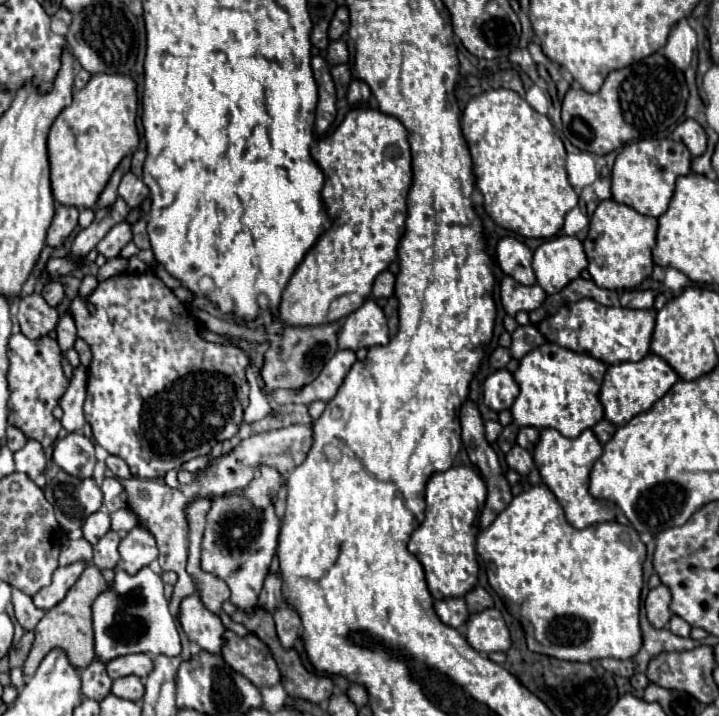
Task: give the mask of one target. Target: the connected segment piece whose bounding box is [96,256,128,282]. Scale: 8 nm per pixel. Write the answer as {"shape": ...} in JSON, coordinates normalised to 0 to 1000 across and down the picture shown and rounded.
{"shape":[[[163,358],[157,362],[149,363],[149,366],[138,374],[135,383],[136,394],[146,392],[160,384],[174,381],[178,374],[178,363]]]}

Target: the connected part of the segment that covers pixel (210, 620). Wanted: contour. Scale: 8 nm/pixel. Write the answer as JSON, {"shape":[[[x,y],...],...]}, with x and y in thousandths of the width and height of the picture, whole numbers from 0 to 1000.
{"shape":[[[268,828],[257,834],[252,842],[252,876],[266,895],[271,895],[280,906],[305,915],[307,904],[313,901],[313,873],[296,856],[291,856],[277,831]]]}

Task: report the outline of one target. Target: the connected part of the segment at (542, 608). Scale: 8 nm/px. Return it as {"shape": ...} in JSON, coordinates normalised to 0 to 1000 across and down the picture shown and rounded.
{"shape":[[[752,675],[713,694],[705,711],[700,711],[663,750],[663,772],[675,784],[683,820],[725,867],[739,909],[814,926],[841,918],[880,918],[880,912],[892,906],[889,839],[900,770],[880,736],[864,730],[833,730],[816,739],[800,739],[789,730],[772,691]]]}

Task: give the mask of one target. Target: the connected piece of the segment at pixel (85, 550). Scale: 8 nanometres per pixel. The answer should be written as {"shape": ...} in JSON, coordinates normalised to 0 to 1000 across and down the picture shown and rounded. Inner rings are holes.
{"shape":[[[107,753],[107,756],[99,756],[96,761],[85,764],[85,775],[82,775],[82,789],[99,789],[104,784],[113,784],[113,781],[127,781],[129,778],[129,761],[118,753]]]}

